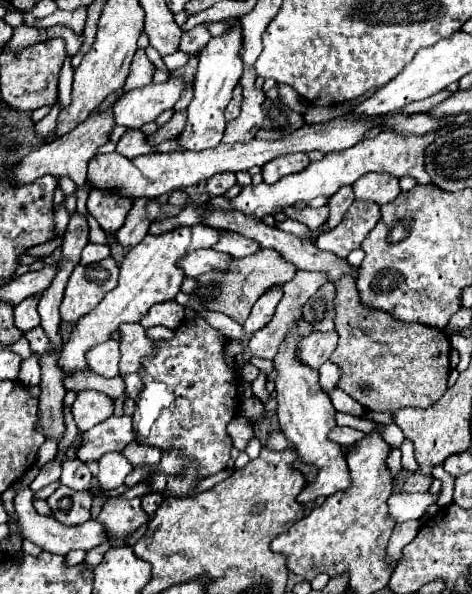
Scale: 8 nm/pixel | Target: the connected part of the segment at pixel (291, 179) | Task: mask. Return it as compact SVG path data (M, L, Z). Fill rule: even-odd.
M454 127L448 129L440 129L436 133L430 133L428 137L400 137L396 133L392 133L390 129L384 129L378 137L374 139L362 139L360 143L356 143L350 149L344 151L336 151L336 153L326 153L320 161L310 163L310 167L306 167L300 173L294 175L286 175L280 181L276 181L274 185L266 185L260 183L256 187L248 185L242 189L242 193L238 197L232 199L232 205L246 213L252 215L256 219L262 219L264 215L274 215L278 213L284 205L294 205L298 201L312 201L314 197L326 195L332 197L340 187L344 185L352 185L358 177L370 173L370 171L378 171L378 173L390 173L396 177L404 177L410 175L414 177L418 183L426 183L432 185L428 173L424 171L424 149L434 141L436 135L444 135L446 131L452 131Z

